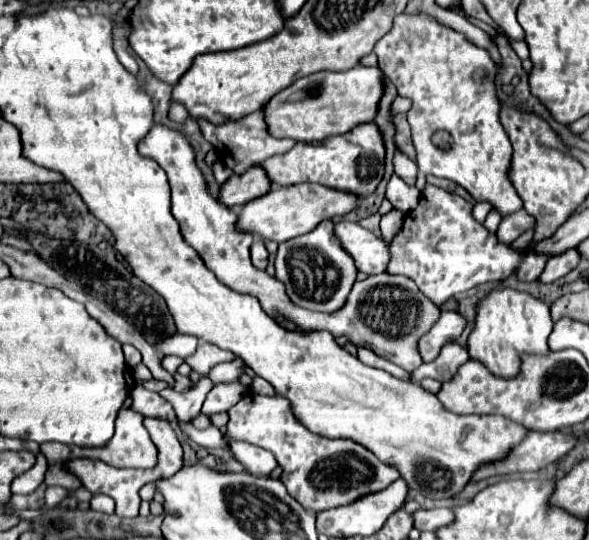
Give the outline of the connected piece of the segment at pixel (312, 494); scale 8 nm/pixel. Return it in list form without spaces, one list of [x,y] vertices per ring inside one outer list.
[[[243,396],[229,412],[227,422],[227,442],[243,440],[261,446],[275,454],[279,466],[283,468],[281,482],[287,486],[289,494],[303,504],[307,510],[323,512],[329,508],[351,504],[367,494],[385,490],[391,482],[401,478],[399,470],[383,464],[371,450],[345,438],[325,438],[309,432],[291,412],[289,400],[283,396]]]

